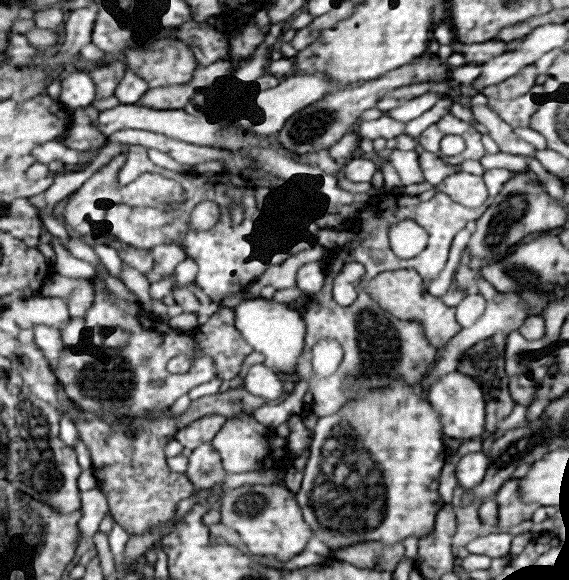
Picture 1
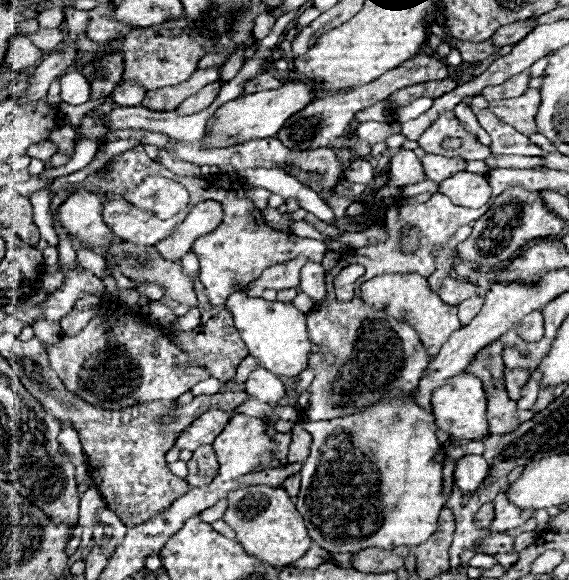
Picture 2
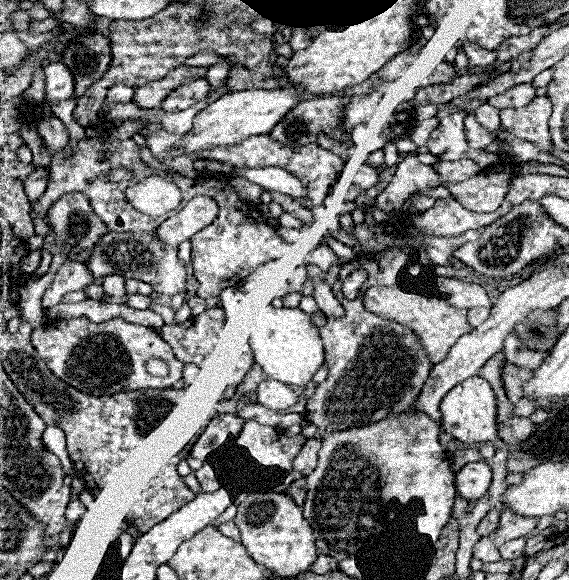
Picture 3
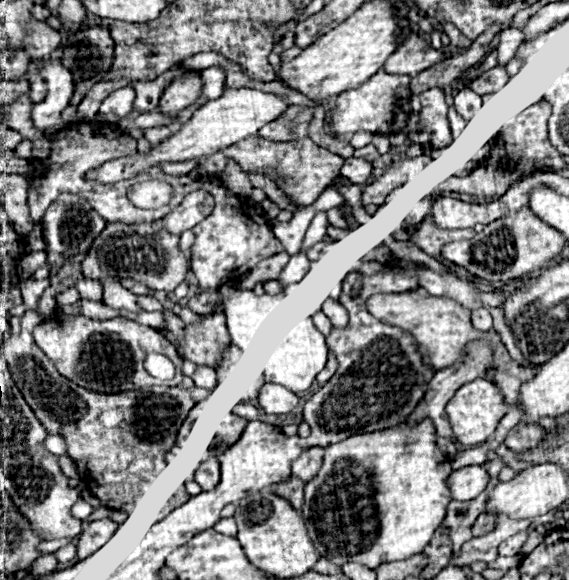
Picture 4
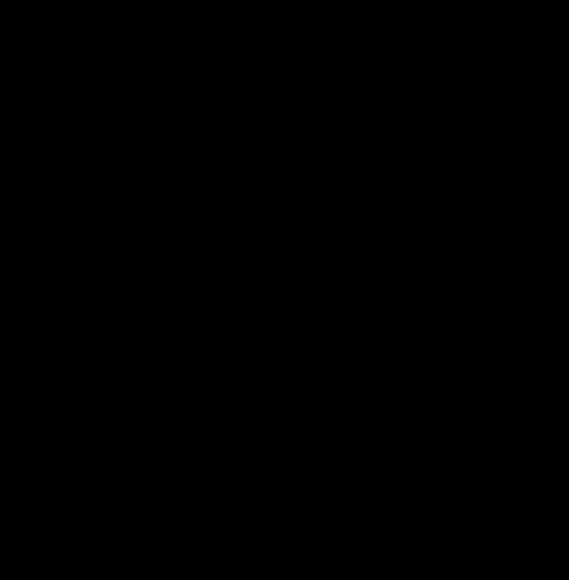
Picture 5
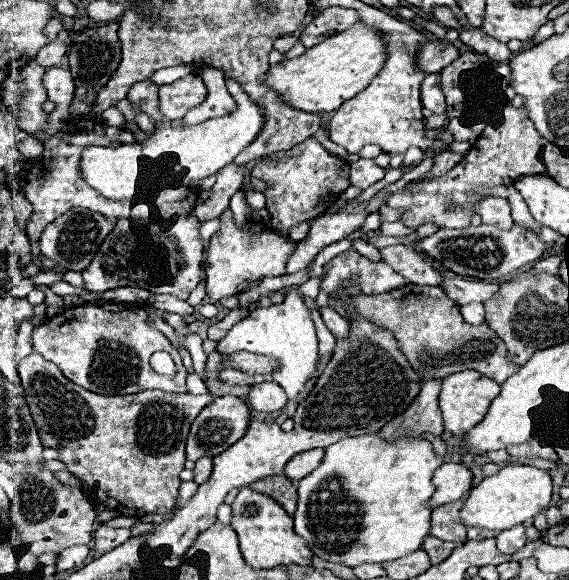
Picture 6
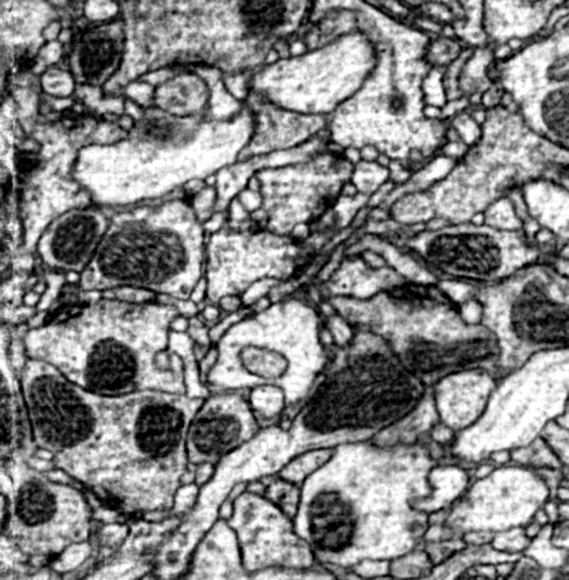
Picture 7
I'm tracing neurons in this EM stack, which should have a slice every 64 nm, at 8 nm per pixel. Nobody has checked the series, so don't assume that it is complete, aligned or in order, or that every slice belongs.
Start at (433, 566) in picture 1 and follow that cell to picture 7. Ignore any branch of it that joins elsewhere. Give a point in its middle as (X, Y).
(438, 552)

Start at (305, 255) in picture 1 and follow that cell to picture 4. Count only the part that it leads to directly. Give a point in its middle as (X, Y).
(271, 269)

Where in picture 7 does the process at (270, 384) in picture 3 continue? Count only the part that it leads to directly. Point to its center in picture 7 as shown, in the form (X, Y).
(267, 401)

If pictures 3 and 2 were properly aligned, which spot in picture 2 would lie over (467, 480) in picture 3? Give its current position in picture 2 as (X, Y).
(460, 475)

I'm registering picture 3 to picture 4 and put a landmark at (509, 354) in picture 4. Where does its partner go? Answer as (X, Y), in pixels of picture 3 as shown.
(505, 349)

